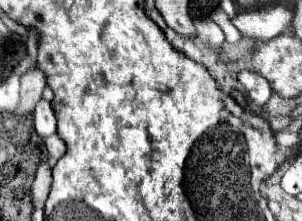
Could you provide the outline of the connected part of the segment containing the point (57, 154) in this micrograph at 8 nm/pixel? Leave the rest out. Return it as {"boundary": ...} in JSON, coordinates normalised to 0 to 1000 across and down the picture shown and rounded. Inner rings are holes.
{"boundary":[[[169,611],[169,620],[156,620],[149,629],[149,665],[156,665],[156,683],[162,683],[162,747],[175,756],[209,701],[215,701],[215,683],[222,683],[222,665],[215,665],[215,638],[195,620],[195,611]]]}

